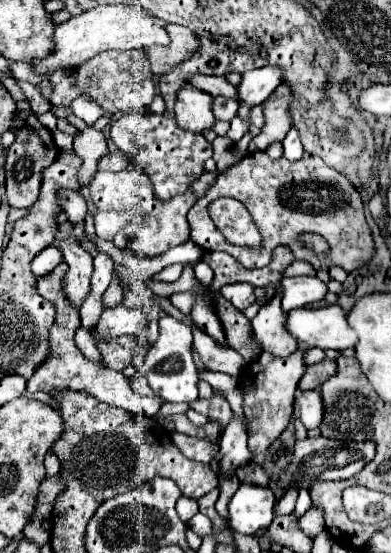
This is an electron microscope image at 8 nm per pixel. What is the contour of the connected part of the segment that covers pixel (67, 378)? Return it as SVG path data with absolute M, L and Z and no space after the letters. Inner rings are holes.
M60 264L60 268L56 268L56 272L52 272L52 276L46 278L38 278L38 292L40 296L44 296L46 300L50 300L56 306L56 322L50 330L50 358L34 372L34 376L28 380L26 390L28 392L62 392L62 390L86 390L88 394L94 394L100 402L112 404L112 406L120 406L124 410L130 410L134 414L144 414L144 416L154 416L160 406L162 400L158 396L146 398L140 396L136 392L130 390L128 380L124 378L122 372L112 372L112 370L102 370L98 364L86 360L80 350L74 344L74 332L80 326L80 316L78 316L78 308L70 306L68 298L62 292L62 280L66 274L66 264Z

